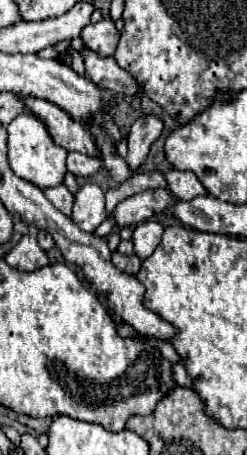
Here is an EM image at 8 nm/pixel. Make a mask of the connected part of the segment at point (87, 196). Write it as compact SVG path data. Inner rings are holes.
M85 184L75 196L73 206L73 222L83 232L93 232L103 220L107 218L105 212L105 194L97 184Z

